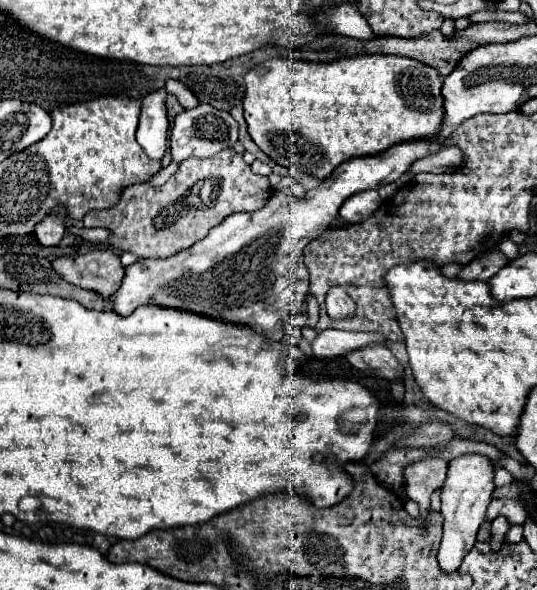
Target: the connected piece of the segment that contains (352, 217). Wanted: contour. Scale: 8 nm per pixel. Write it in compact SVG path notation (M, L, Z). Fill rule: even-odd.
M378 190L360 192L342 204L339 209L339 216L348 224L358 224L358 222L364 222L378 206L380 206Z

